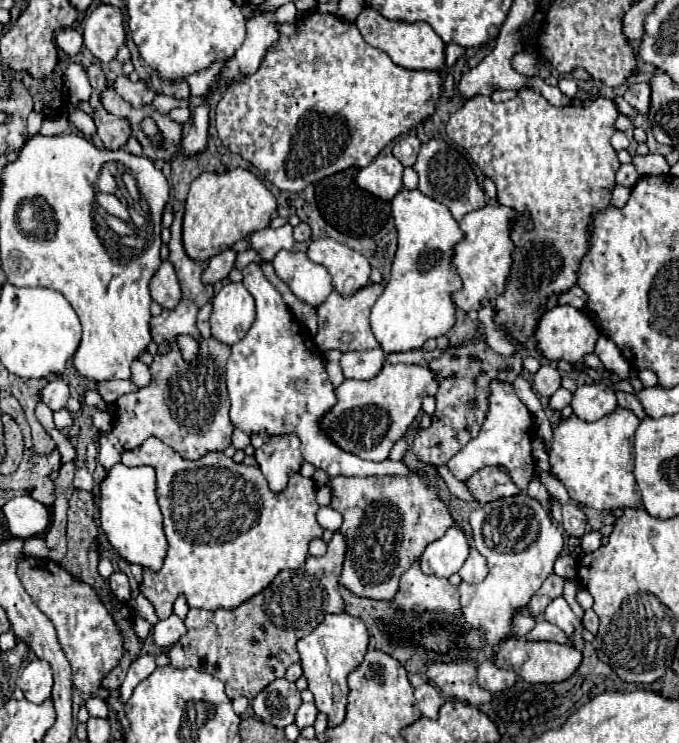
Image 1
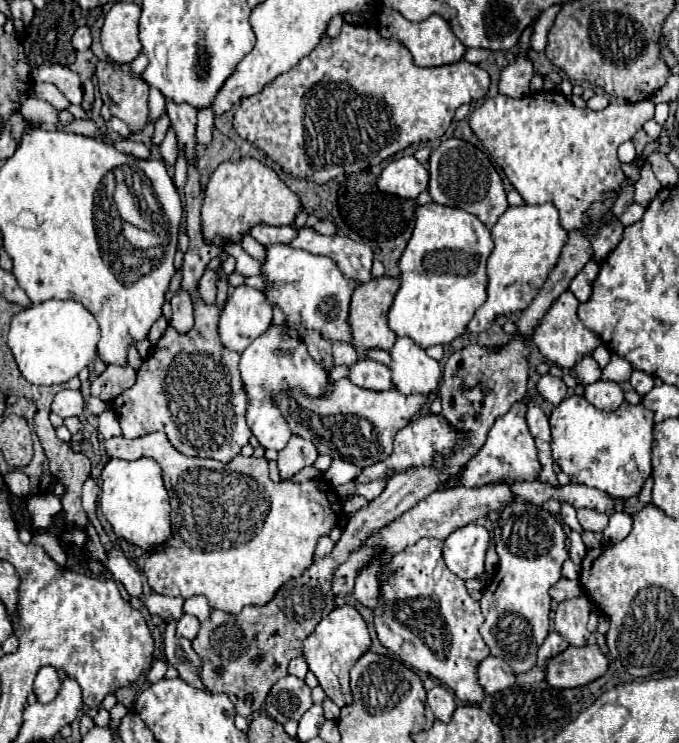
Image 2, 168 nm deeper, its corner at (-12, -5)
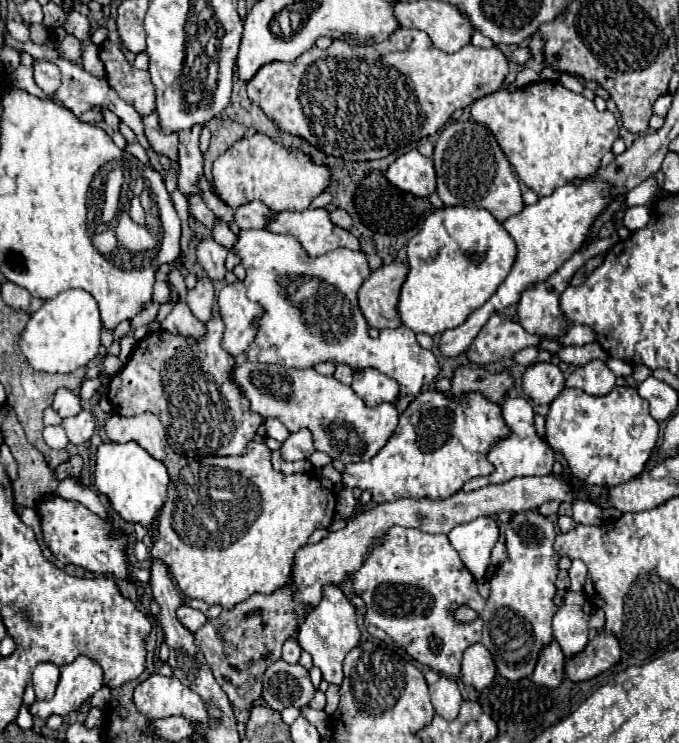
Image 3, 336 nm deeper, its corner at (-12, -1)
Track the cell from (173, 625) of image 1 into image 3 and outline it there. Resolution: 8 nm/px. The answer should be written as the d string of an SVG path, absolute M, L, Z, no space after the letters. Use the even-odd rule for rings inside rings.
M182 605L182 607L178 609L178 621L180 621L186 629L190 629L192 633L196 633L196 631L206 623L206 617L204 617L202 611L192 609L192 607L188 607L188 605Z

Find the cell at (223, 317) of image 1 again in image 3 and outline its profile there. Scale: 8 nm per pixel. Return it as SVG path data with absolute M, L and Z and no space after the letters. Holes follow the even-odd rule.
M242 281L230 283L220 291L218 307L226 325L222 347L230 355L238 357L252 345L258 331L254 321L264 315L264 309L246 297L246 287Z

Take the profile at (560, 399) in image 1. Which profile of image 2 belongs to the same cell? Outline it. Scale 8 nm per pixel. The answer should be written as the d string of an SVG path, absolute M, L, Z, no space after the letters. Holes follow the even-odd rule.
M612 355L610 363L602 369L602 379L608 379L608 381L616 381L616 383L622 383L622 381L628 381L630 375L632 375L632 365L626 361L626 359L620 359L620 355Z

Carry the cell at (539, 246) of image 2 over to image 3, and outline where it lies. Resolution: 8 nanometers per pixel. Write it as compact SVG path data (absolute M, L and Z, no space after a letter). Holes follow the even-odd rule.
M594 175L594 177L586 179L582 185L568 183L564 187L558 187L552 195L542 197L534 205L524 205L524 209L520 213L506 219L502 225L514 239L516 251L518 251L512 271L500 283L496 293L480 309L476 309L460 327L448 329L442 333L440 351L446 357L456 357L456 355L464 353L472 345L476 335L480 333L482 325L494 313L504 313L510 305L518 303L520 295L526 289L532 289L532 287L536 287L536 283L542 283L544 279L548 279L566 259L572 257L574 251L580 249L580 245L586 237L586 231L590 229L590 223L602 213L606 203L608 203L608 183L602 183Z

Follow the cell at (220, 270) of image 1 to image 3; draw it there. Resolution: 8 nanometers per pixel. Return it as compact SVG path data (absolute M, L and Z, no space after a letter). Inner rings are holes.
M208 277L198 279L196 287L192 291L188 291L188 305L192 309L192 313L206 323L212 317L212 307L214 307L214 287L212 281Z

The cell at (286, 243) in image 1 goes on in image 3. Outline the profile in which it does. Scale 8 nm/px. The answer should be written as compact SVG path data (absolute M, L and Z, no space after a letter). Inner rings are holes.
M252 201L234 211L236 225L244 229L266 229L272 219L276 219L276 213L272 213L262 201Z

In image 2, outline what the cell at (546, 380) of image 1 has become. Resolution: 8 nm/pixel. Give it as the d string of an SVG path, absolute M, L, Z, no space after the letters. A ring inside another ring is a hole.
M542 375L540 379L538 379L538 383L536 383L536 389L538 389L538 393L546 399L546 401L550 401L550 403L554 403L554 405L558 405L564 397L566 397L566 385L564 385L564 381L560 379L560 377L554 377L554 375Z

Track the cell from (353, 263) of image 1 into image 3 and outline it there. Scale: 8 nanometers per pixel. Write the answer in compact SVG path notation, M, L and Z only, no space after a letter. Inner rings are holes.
M306 209L302 213L282 211L268 225L268 231L296 237L310 257L324 255L338 247L360 251L360 241L350 231L332 225L324 209Z

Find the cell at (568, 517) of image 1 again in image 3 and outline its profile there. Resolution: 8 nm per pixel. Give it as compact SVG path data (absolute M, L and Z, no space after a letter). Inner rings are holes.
M576 501L574 503L574 515L572 515L578 523L592 523L592 525L600 525L606 521L602 509L590 501Z

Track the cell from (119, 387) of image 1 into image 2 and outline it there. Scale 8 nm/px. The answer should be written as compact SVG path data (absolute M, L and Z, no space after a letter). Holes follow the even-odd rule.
M108 365L106 371L92 381L90 393L102 401L112 401L124 389L132 387L134 379L136 371L130 365Z

